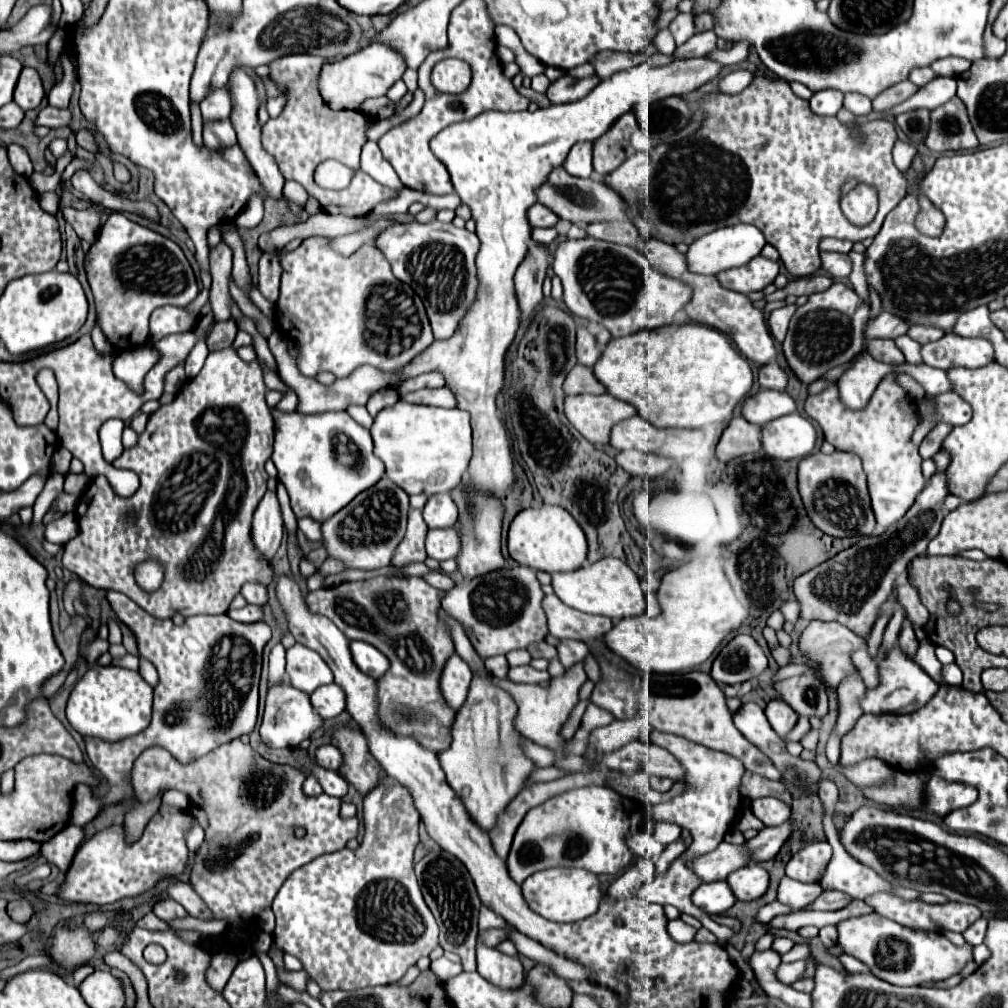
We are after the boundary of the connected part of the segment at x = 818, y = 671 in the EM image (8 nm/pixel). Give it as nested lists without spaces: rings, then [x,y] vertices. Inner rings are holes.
[[[811,621],[809,627],[799,637],[799,651],[811,663],[811,673],[829,689],[837,691],[839,683],[857,673],[857,667],[851,661],[853,651],[865,647],[865,639],[859,639],[851,629],[841,623],[825,623],[825,621]]]

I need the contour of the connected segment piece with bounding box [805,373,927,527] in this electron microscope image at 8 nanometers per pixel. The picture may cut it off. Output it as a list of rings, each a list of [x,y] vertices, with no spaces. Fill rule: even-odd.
[[[889,373],[875,389],[871,401],[861,411],[851,411],[839,399],[837,385],[829,385],[823,393],[807,397],[805,413],[819,423],[825,441],[835,449],[857,453],[863,459],[863,471],[867,473],[869,495],[873,513],[881,527],[897,523],[913,505],[919,491],[925,487],[921,473],[919,447],[913,443],[913,431],[919,423],[917,407],[903,387],[897,385],[897,373]]]

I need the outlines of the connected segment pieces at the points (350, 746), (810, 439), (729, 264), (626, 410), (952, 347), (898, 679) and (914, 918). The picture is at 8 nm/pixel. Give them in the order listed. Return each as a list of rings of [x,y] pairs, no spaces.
[[[339,727],[333,731],[331,745],[343,753],[343,763],[339,773],[365,797],[371,793],[379,781],[385,777],[381,765],[371,757],[365,733],[353,727]]]
[[[799,413],[777,417],[761,427],[761,445],[773,459],[801,459],[815,447],[815,427]]]
[[[741,223],[741,225],[733,225],[733,227],[723,227],[723,229],[717,229],[713,233],[707,233],[705,237],[701,237],[689,245],[689,251],[685,255],[687,257],[687,269],[691,273],[717,275],[721,271],[747,265],[753,257],[757,257],[761,253],[763,245],[765,245],[765,237],[753,225]]]
[[[609,393],[565,397],[565,415],[569,423],[593,445],[607,445],[611,427],[635,413],[637,409],[633,405]]]
[[[947,333],[939,341],[923,345],[921,355],[923,355],[925,365],[945,369],[945,371],[953,367],[975,369],[995,359],[993,345],[987,339],[955,337],[953,333]]]
[[[893,649],[879,661],[879,685],[865,693],[861,707],[865,713],[911,713],[921,709],[937,693],[937,689],[939,685],[923,673],[917,663],[907,659],[901,649]]]
[[[895,897],[895,921],[911,929],[951,929],[963,933],[979,917],[981,911],[967,903],[949,901],[943,905],[929,905],[923,901],[905,901],[903,897]]]

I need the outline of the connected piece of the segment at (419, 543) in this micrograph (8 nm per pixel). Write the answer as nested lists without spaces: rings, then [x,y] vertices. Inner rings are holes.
[[[411,509],[409,511],[409,525],[407,525],[407,533],[403,537],[403,541],[399,543],[391,567],[395,567],[397,571],[401,567],[407,567],[411,563],[421,563],[427,559],[425,553],[425,535],[427,535],[427,525],[421,517],[419,509]]]

